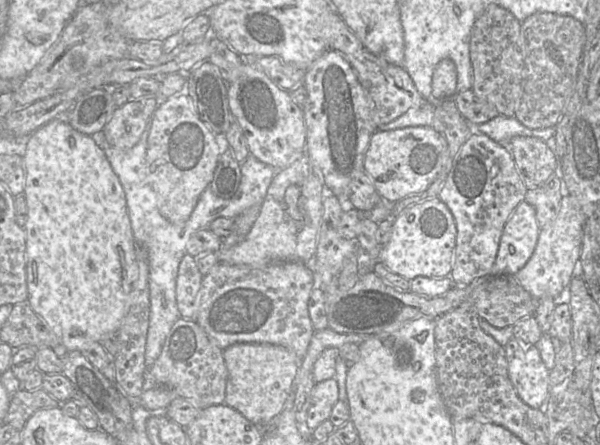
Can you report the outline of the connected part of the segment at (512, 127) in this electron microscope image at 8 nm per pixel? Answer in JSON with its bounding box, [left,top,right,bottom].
[471,115,555,144]

